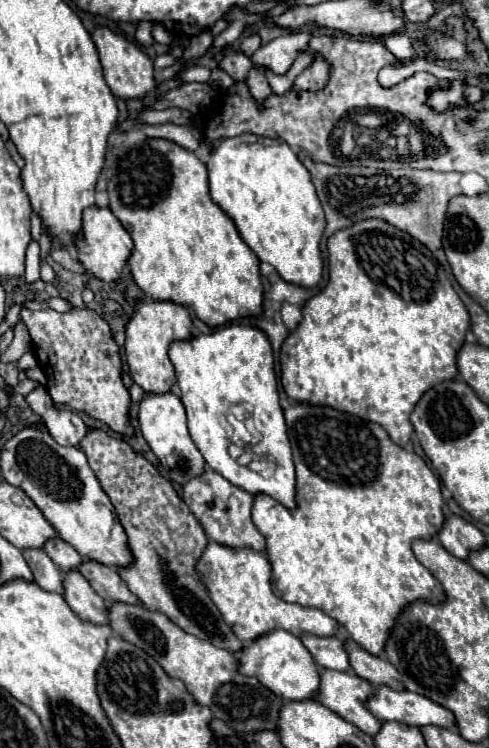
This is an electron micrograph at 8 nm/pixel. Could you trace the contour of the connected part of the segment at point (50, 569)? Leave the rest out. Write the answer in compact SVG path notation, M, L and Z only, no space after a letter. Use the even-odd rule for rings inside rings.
M23 550L23 558L33 570L35 582L43 590L63 594L63 572L53 564L53 560L43 550Z

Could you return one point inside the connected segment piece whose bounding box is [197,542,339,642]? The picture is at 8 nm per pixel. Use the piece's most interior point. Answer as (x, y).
(239, 581)

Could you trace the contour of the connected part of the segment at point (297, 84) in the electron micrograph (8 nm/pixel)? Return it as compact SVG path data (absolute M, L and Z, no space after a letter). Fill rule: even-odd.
M323 56L315 58L315 62L305 68L293 82L293 90L307 90L307 92L319 92L327 86L331 74L331 64L325 62Z

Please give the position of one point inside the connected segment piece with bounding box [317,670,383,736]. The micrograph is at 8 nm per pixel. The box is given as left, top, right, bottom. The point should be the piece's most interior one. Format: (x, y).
(346, 694)

